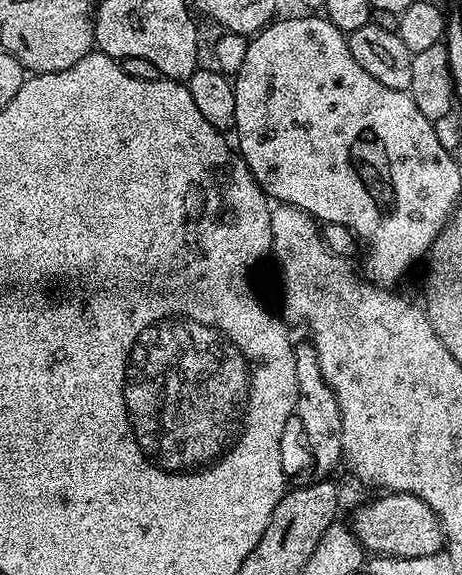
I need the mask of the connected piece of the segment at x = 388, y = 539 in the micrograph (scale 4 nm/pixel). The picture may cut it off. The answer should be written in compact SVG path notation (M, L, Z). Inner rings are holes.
M400 491L383 493L380 496L380 499L357 508L355 516L349 519L351 532L359 539L364 552L375 557L412 559L437 555L444 550L443 526L425 501Z

